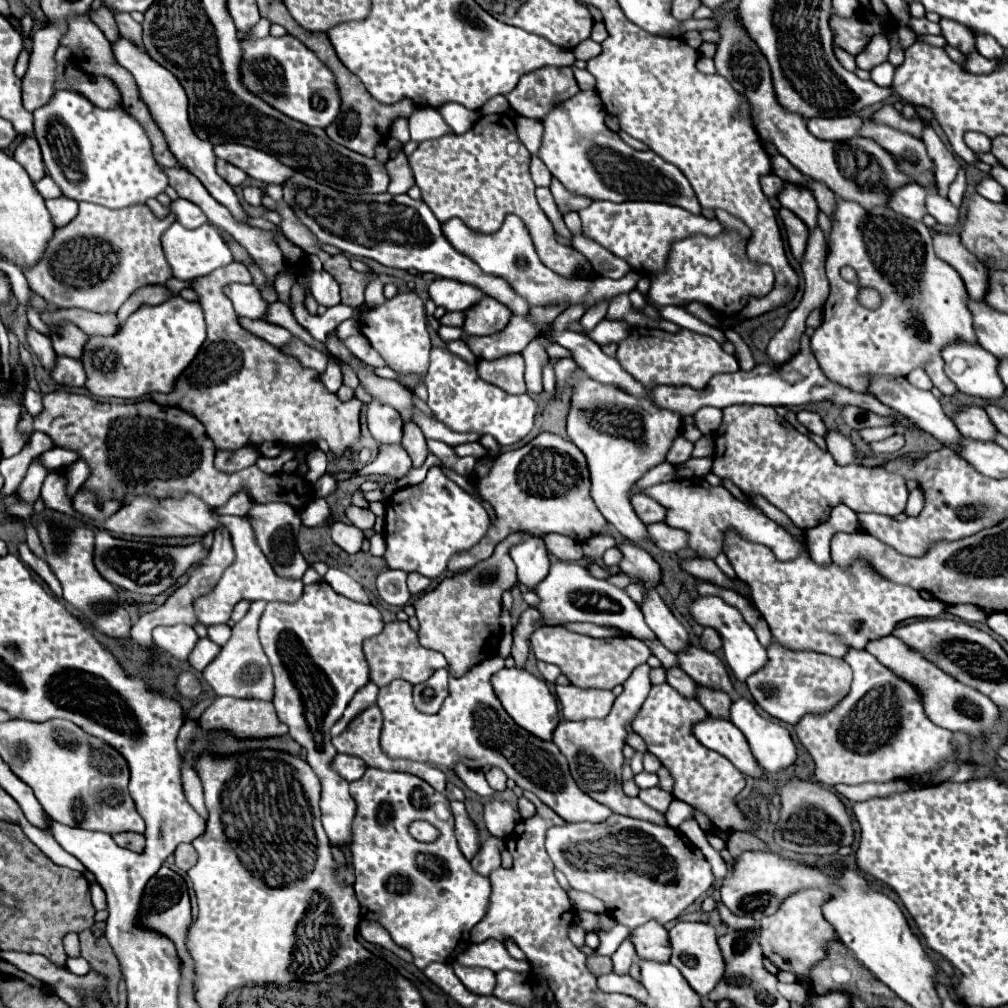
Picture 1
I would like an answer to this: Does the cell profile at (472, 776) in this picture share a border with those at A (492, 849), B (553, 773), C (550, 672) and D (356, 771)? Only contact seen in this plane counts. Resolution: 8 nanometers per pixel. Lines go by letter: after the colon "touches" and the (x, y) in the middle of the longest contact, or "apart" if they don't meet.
A: apart
B: touches (467, 767)
C: apart
D: apart

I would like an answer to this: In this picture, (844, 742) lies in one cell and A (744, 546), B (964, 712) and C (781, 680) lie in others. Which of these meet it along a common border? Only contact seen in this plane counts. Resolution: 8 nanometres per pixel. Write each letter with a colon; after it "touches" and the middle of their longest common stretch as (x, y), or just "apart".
A: touches (853, 649)
B: touches (913, 686)
C: touches (837, 703)

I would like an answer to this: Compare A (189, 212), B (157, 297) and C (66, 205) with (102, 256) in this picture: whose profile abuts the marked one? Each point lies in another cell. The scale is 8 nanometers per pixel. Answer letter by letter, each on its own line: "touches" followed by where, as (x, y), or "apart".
A: touches (175, 214)
B: touches (136, 290)
C: touches (71, 219)

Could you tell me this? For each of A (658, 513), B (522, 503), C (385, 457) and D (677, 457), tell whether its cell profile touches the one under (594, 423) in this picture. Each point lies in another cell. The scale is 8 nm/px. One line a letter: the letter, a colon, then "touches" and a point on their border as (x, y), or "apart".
A: touches (636, 512)
B: touches (589, 480)
C: apart
D: touches (670, 446)

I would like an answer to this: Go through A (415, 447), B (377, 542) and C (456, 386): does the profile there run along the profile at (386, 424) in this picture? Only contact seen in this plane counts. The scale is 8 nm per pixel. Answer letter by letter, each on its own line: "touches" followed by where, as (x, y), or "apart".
A: touches (402, 432)
B: apart
C: apart

